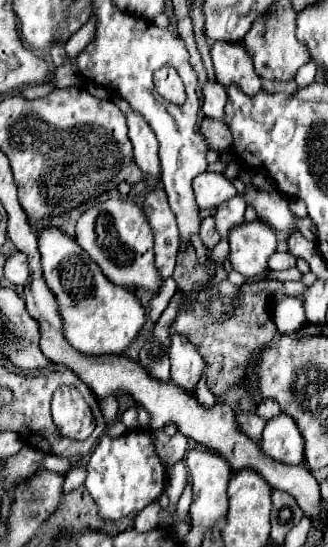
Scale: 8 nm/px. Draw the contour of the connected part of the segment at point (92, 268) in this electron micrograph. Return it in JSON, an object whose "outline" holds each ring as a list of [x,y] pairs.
{"outline":[[[56,227],[44,229],[38,235],[38,249],[42,255],[42,275],[56,297],[68,343],[84,355],[122,353],[144,325],[144,307],[136,295],[108,281],[90,255],[72,237]]]}

